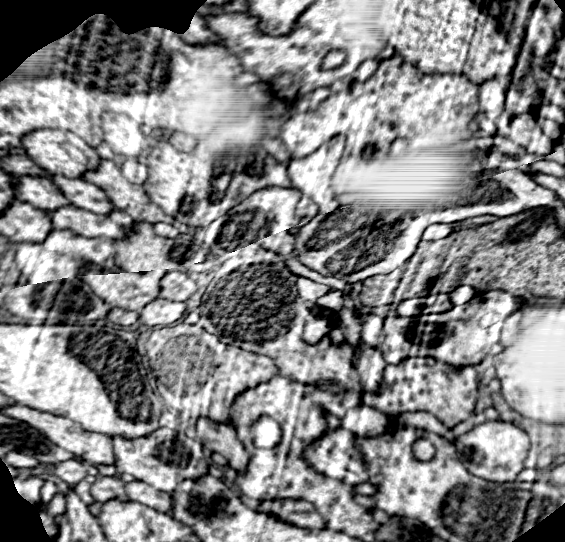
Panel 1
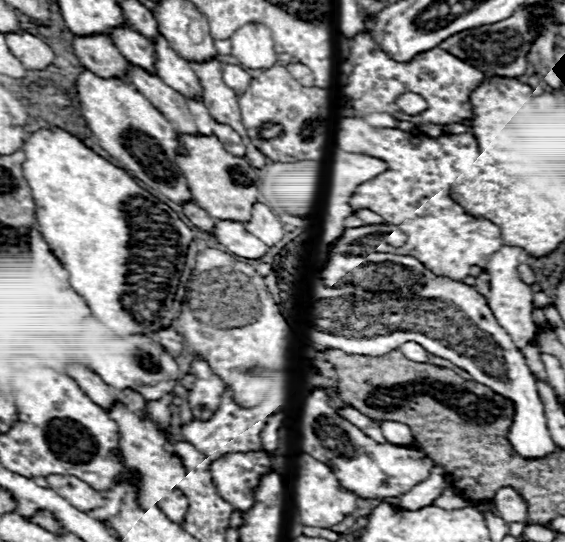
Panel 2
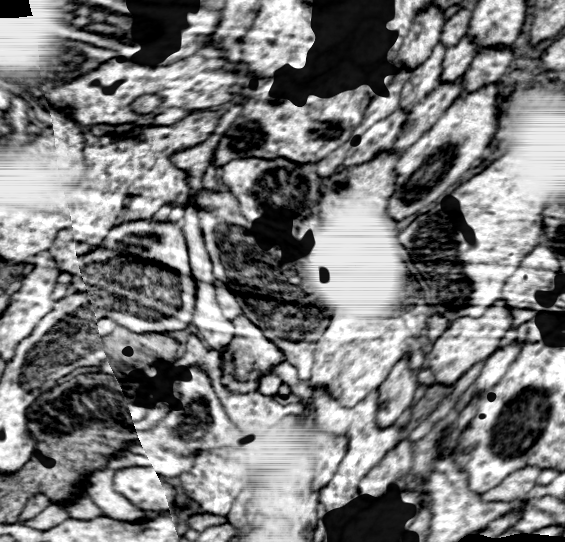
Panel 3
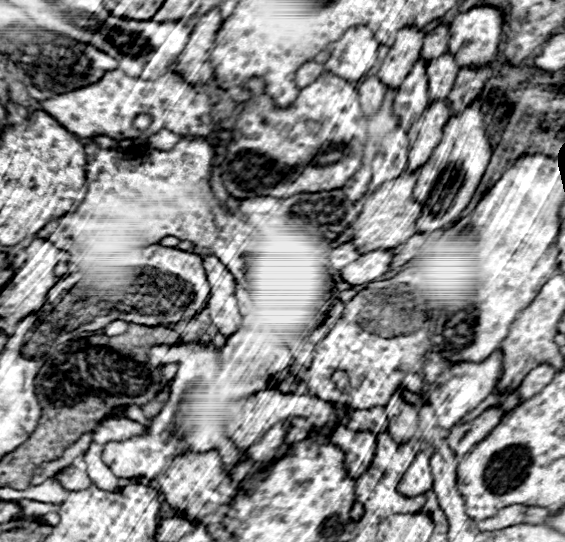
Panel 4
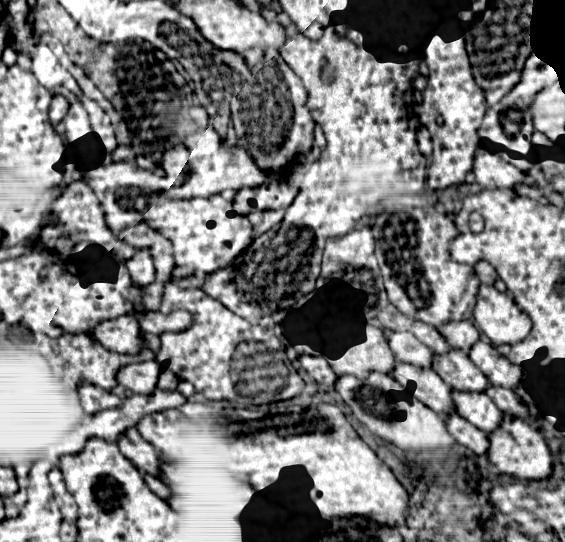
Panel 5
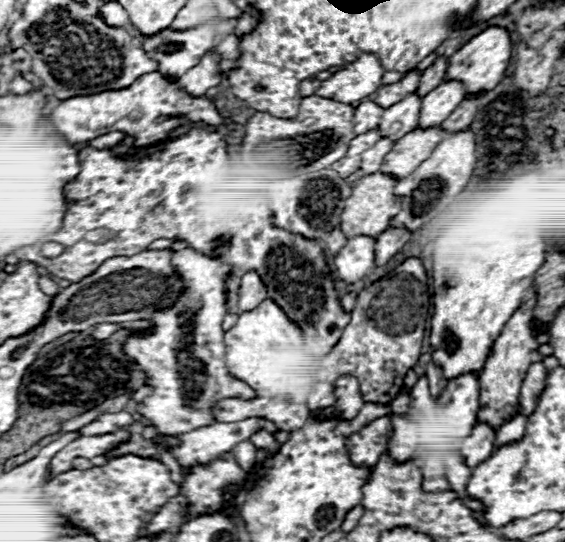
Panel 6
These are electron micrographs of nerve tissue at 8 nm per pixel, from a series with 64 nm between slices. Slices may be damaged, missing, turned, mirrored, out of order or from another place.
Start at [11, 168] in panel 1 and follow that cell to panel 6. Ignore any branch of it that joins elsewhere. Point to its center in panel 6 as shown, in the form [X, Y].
[435, 74]

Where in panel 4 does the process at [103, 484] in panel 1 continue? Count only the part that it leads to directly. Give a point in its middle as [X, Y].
[534, 382]

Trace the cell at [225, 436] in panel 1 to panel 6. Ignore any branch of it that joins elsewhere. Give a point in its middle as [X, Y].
[402, 444]

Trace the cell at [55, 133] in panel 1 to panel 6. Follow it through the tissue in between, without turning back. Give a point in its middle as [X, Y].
[392, 93]

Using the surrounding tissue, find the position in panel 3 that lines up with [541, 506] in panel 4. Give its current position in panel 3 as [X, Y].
[552, 471]

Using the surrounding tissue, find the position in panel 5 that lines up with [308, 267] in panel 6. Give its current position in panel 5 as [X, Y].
[288, 280]

